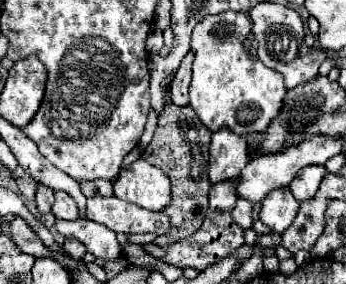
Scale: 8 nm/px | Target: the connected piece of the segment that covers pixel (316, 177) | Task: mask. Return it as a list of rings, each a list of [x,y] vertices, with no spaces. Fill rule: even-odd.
[[[312,164],[312,166],[302,168],[294,176],[294,180],[290,184],[290,190],[292,190],[294,198],[298,202],[312,200],[314,194],[316,194],[316,190],[318,190],[318,186],[320,186],[320,182],[322,182],[322,178],[324,178],[324,174],[326,174],[326,168],[324,166],[314,166]]]

